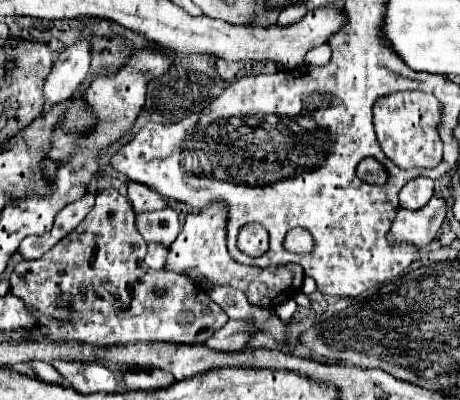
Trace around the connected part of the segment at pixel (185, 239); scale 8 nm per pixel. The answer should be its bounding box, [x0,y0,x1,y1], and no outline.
[166,201,304,307]

